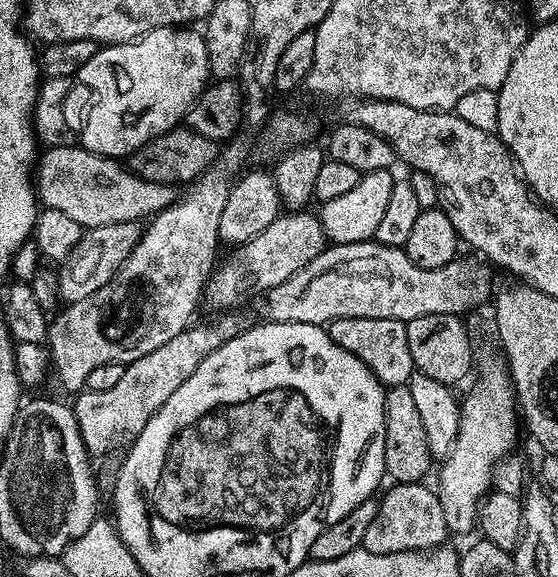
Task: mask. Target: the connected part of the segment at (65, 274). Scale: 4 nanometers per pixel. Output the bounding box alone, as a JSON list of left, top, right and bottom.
[56,222,142,304]

